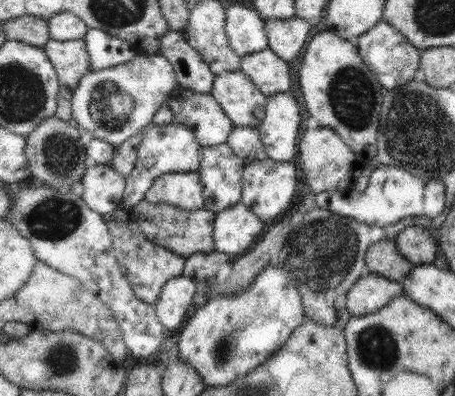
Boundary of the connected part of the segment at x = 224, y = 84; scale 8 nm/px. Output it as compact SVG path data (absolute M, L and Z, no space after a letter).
M241 71L217 75L210 94L219 102L234 127L258 128L263 123L267 96Z

